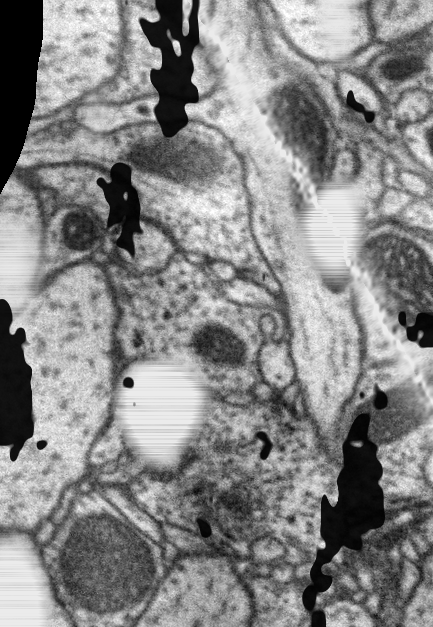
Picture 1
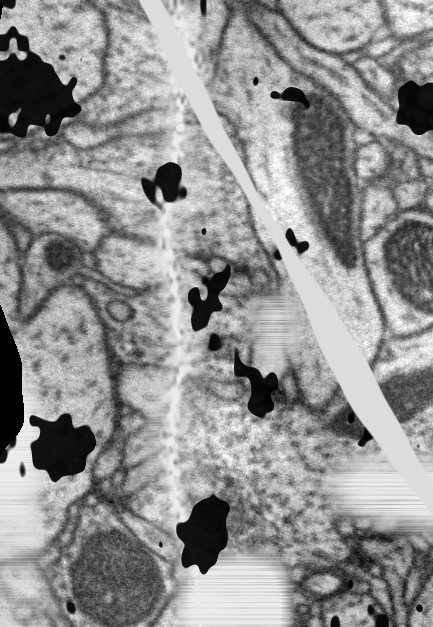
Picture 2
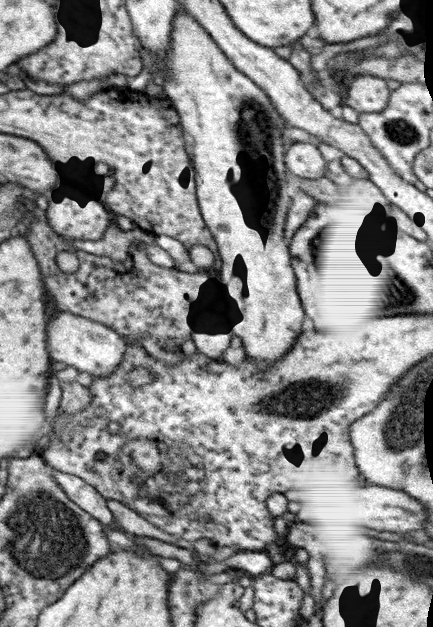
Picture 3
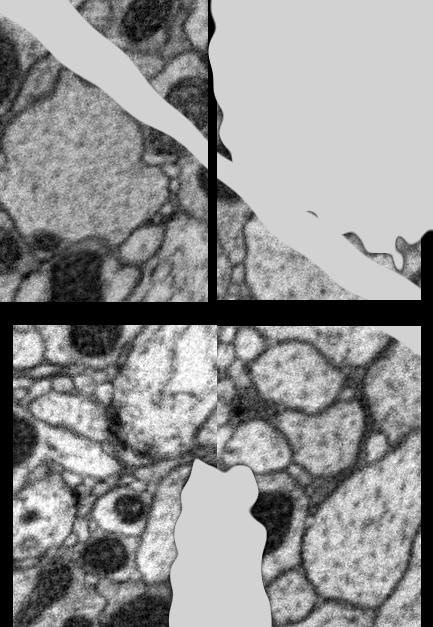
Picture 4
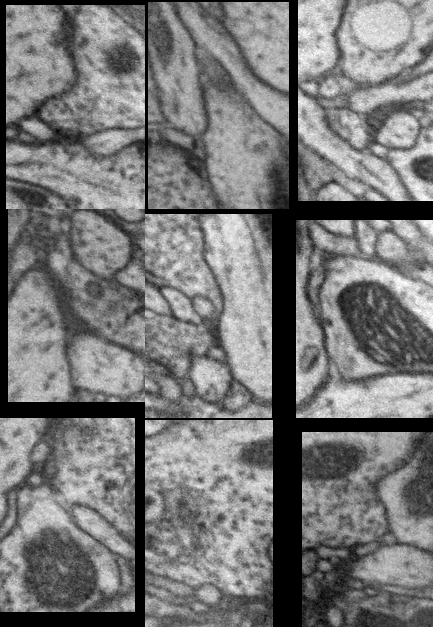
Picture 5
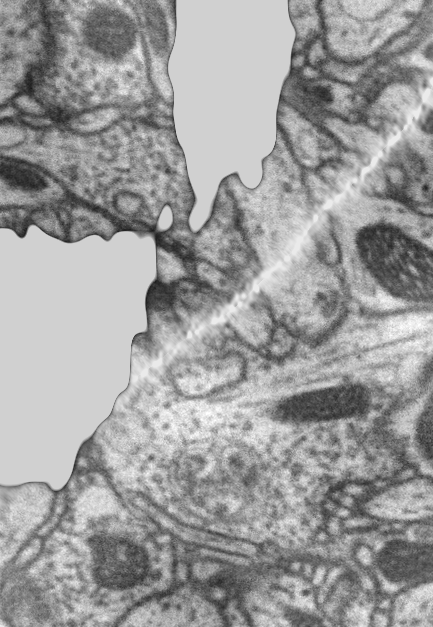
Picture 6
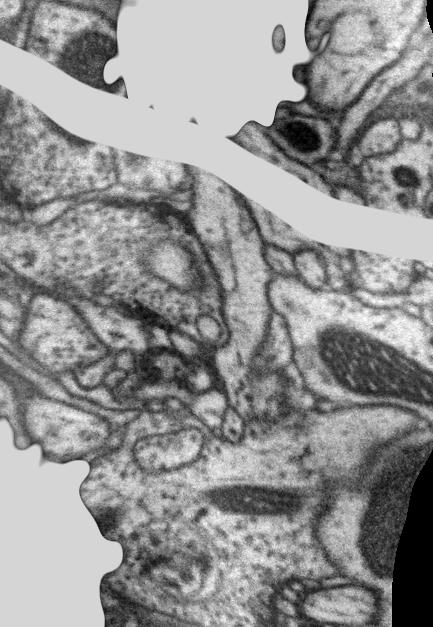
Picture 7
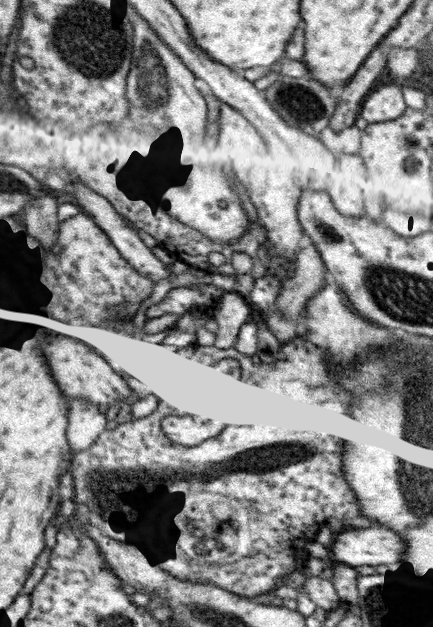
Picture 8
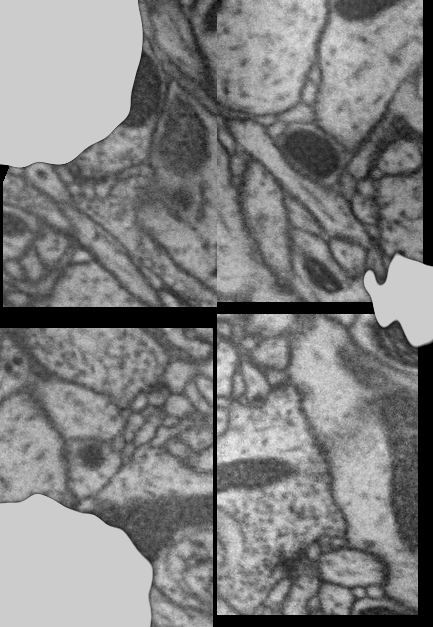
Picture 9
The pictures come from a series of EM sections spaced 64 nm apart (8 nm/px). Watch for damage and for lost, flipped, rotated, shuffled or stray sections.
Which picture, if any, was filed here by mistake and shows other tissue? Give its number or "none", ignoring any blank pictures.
4

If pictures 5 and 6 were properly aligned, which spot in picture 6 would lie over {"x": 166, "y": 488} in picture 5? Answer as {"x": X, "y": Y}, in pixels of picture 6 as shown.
{"x": 220, "y": 447}

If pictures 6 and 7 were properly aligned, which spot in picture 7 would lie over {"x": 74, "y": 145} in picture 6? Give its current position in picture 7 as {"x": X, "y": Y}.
{"x": 40, "y": 235}

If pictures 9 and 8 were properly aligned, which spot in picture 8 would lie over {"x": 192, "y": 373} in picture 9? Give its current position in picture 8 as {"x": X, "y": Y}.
{"x": 187, "y": 301}

